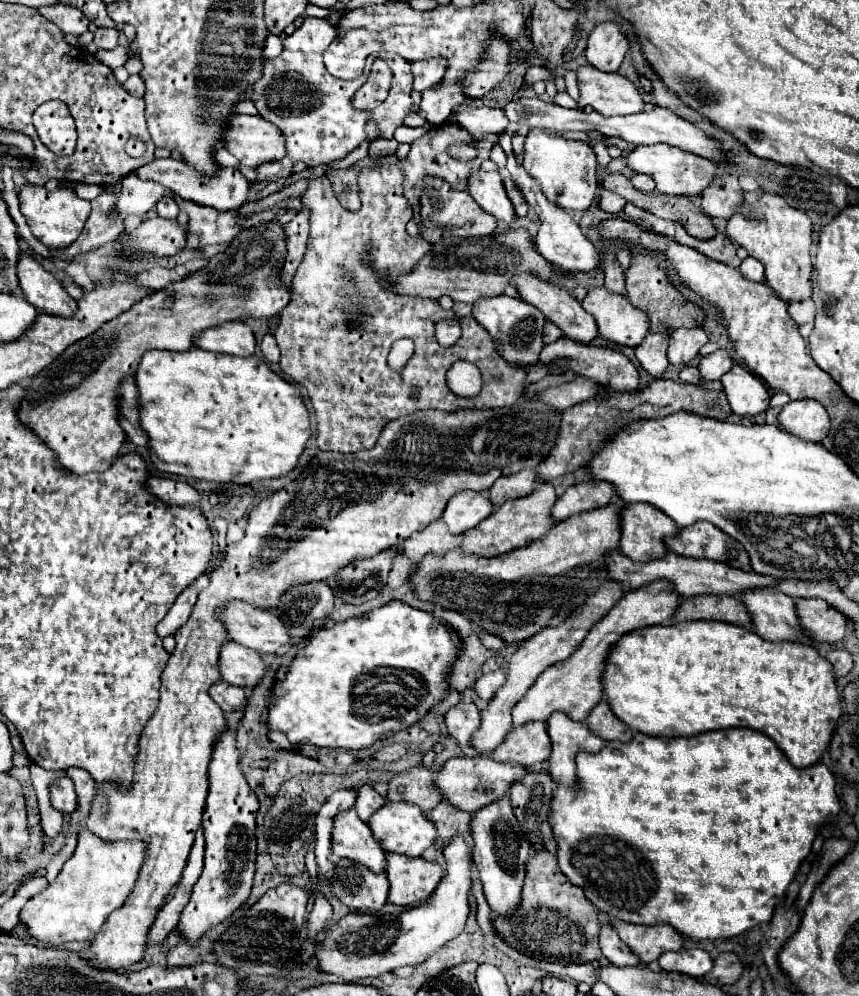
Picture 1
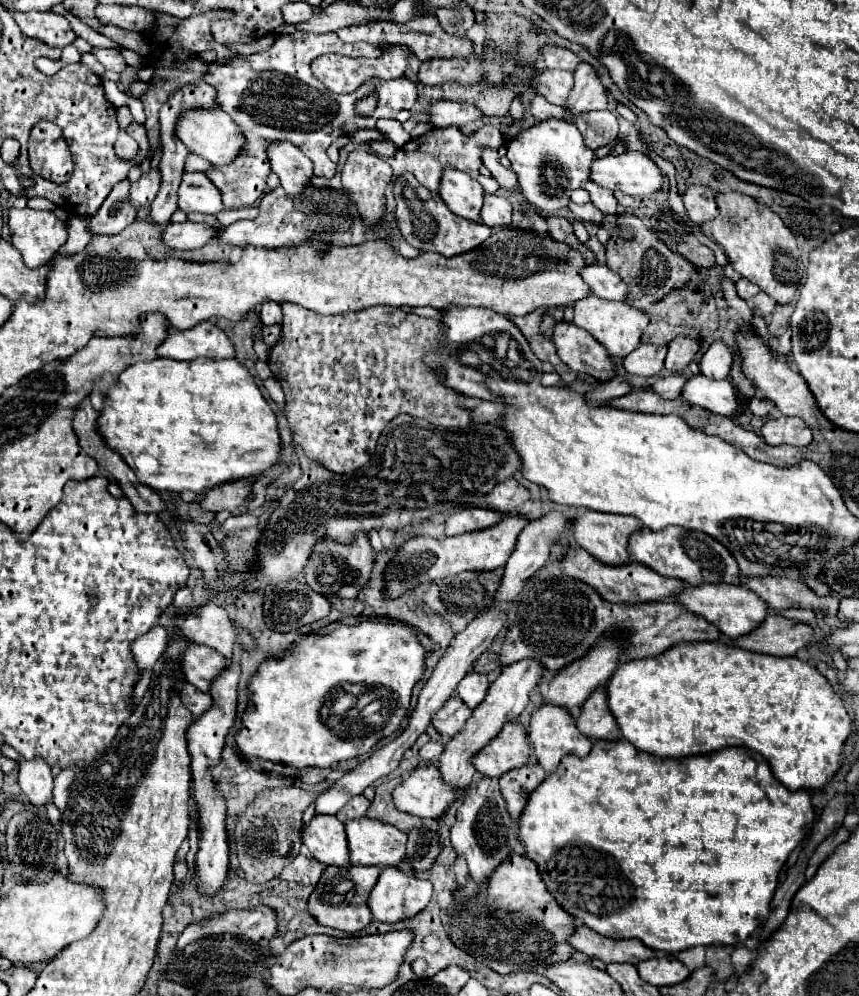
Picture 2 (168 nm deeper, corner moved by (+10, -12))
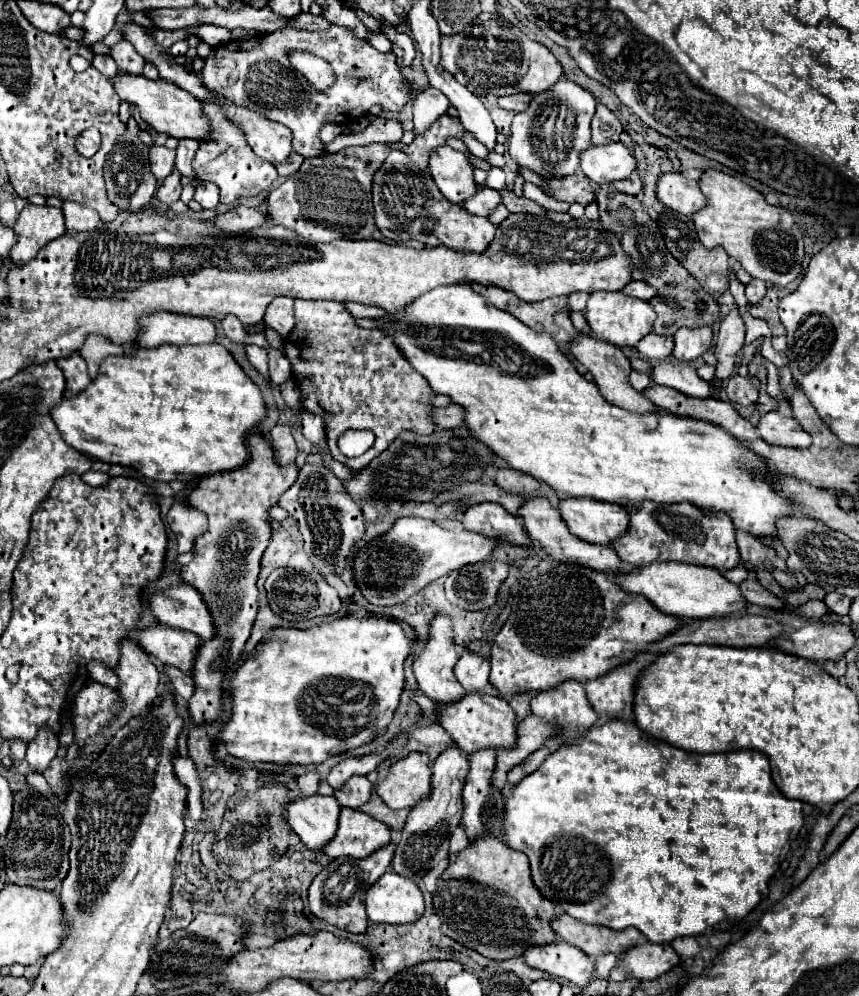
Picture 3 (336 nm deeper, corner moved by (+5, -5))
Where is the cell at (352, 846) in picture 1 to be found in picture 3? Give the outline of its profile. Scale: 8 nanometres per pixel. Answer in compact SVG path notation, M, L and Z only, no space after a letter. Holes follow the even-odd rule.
M312 795L292 801L286 809L286 817L308 849L322 851L332 841L332 835L336 835L340 805L334 797Z

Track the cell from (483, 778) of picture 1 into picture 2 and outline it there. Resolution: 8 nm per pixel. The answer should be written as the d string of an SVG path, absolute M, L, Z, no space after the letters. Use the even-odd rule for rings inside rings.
M417 766L409 778L405 776L405 780L391 792L393 804L397 810L419 816L419 818L441 818L455 802L463 800L465 790L451 790L451 786L447 786L441 780L441 774L435 766Z

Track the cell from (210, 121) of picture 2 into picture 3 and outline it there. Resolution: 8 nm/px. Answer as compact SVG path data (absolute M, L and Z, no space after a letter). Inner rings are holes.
M124 75L118 77L114 83L116 93L120 99L134 103L140 109L142 119L156 131L166 133L176 139L194 139L194 141L206 141L210 135L210 119L206 119L200 99L194 99L194 95L188 95L188 91L176 87L174 83L168 83L164 79L150 81L142 75Z

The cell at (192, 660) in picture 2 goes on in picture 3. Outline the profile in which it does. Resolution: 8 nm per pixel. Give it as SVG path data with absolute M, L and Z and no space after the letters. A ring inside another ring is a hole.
M158 625L144 629L138 643L146 653L158 657L162 663L178 667L186 675L192 675L192 667L196 663L196 649L200 649L204 641L190 631Z

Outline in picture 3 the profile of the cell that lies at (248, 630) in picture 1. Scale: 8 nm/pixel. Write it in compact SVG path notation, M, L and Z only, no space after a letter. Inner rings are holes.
M192 585L156 591L150 597L150 605L162 625L192 631L202 639L214 639L216 635L212 613L208 611L208 605L204 605L204 599L200 599L200 591Z

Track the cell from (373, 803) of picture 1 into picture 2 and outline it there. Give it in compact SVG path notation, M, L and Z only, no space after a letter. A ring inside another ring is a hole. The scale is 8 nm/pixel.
M361 794L361 796L355 796L355 798L351 798L349 802L347 802L347 806L343 806L343 810L339 810L337 812L337 818L341 820L341 822L345 822L345 820L351 820L351 818L363 818L365 816L365 812L367 812L367 808L369 808L369 800Z

